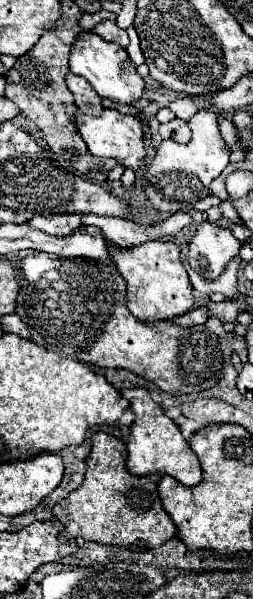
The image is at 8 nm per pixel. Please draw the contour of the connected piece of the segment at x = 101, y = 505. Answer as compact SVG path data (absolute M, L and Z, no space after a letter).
M94 433L92 453L86 459L86 477L78 491L54 505L56 519L66 525L71 537L84 537L100 545L130 547L138 551L156 549L176 535L176 525L166 515L158 497L158 481L162 475L134 477L126 469L126 445L108 435Z

